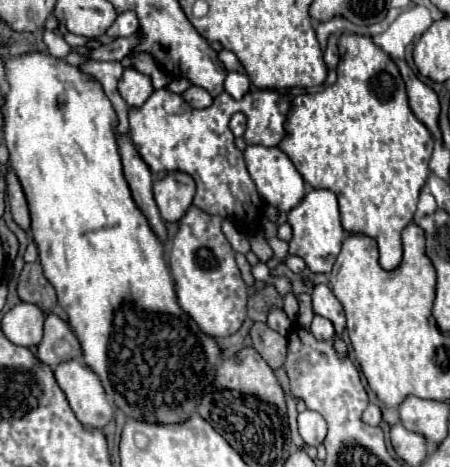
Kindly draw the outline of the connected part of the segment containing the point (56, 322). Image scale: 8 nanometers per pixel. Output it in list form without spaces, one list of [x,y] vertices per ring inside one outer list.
[[[48,314],[44,324],[44,338],[38,346],[38,358],[50,368],[56,368],[66,360],[76,360],[80,356],[82,348],[72,328],[56,314]]]

